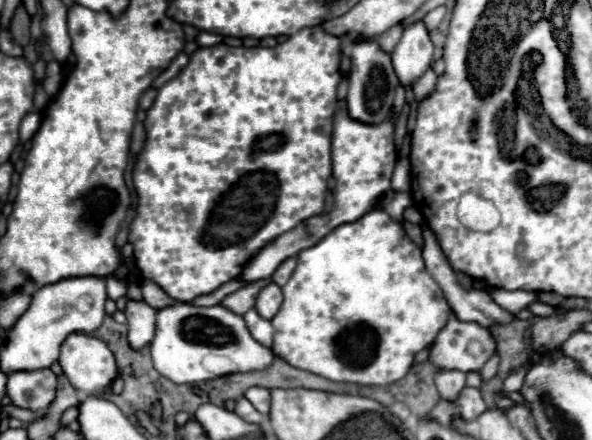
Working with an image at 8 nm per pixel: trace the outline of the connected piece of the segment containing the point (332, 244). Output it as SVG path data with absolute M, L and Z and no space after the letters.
M374 209L354 223L344 223L318 245L300 251L298 267L282 291L284 303L272 319L272 351L298 369L358 385L390 385L406 377L414 355L434 343L450 315L450 305L442 289L426 273L422 251L384 209Z

